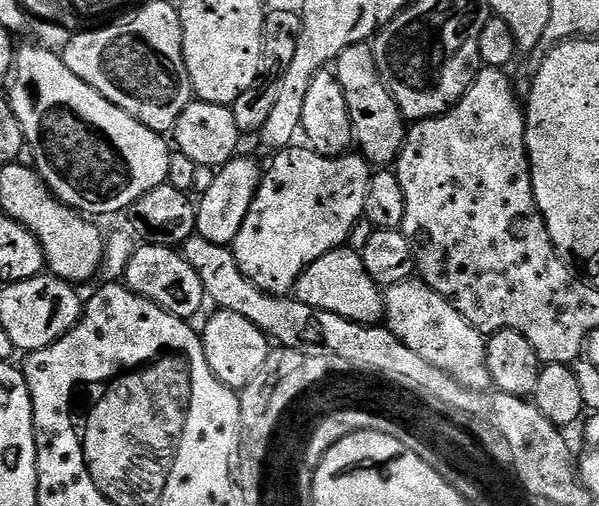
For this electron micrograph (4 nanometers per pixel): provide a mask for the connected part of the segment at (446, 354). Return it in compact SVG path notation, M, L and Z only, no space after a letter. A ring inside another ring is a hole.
M412 278L400 284L390 285L383 298L385 326L413 354L421 354L425 362L433 362L437 370L445 370L461 386L474 392L486 392L492 387L487 365L487 340L458 312L437 290L433 290L421 278Z

